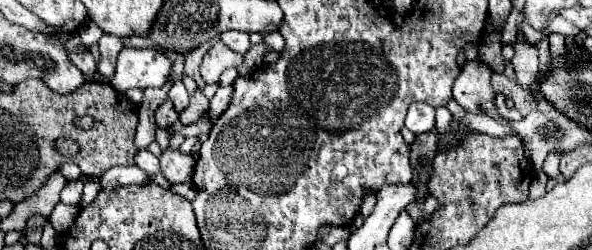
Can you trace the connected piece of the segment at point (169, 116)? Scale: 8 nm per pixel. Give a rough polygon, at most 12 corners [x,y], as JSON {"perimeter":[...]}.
{"perimeter":[[172,100],[156,108],[156,124],[168,128],[178,120]]}

